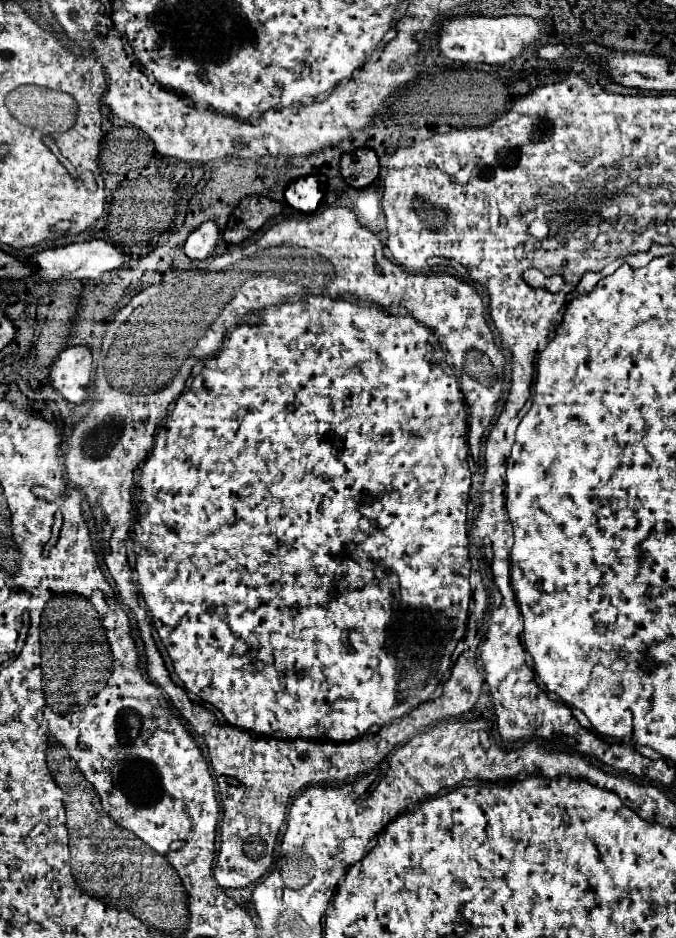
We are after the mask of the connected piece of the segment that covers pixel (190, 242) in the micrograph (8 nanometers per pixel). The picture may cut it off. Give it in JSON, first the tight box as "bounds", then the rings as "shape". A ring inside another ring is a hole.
{"bounds":[185,221,219,259],"shape":[[[213,221],[201,223],[185,241],[185,255],[189,259],[207,259],[207,255],[215,249],[219,239],[219,229]]]}

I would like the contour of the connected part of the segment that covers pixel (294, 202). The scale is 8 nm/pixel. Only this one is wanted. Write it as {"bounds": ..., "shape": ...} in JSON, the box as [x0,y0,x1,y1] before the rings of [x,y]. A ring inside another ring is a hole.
{"bounds":[285,175,325,213],"shape":[[[309,175],[293,181],[285,191],[285,201],[301,211],[301,213],[313,213],[319,207],[319,201],[325,193],[325,177],[323,175]]]}

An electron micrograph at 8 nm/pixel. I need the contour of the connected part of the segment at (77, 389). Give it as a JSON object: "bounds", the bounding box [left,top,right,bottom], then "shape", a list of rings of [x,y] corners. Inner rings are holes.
{"bounds":[49,347,93,403],"shape":[[[65,347],[51,365],[49,385],[57,389],[65,401],[81,403],[93,377],[93,357],[87,347]]]}

